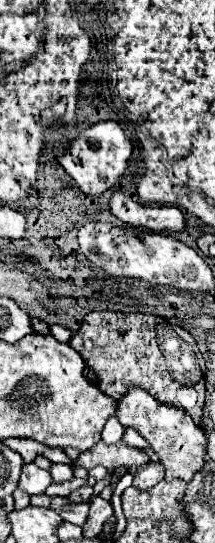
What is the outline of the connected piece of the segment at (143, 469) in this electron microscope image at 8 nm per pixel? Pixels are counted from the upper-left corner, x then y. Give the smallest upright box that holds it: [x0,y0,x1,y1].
[132,463,164,491]

